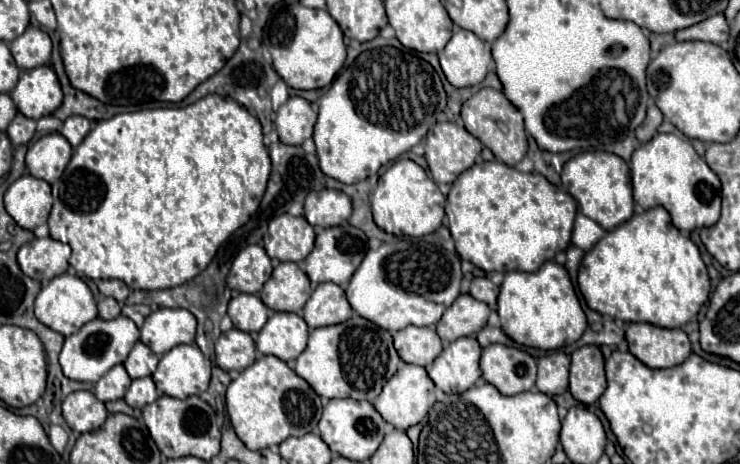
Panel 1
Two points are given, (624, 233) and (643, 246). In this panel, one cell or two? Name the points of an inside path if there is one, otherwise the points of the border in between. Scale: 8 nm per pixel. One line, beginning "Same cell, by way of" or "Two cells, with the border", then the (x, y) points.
Same cell, by way of (639, 245)

